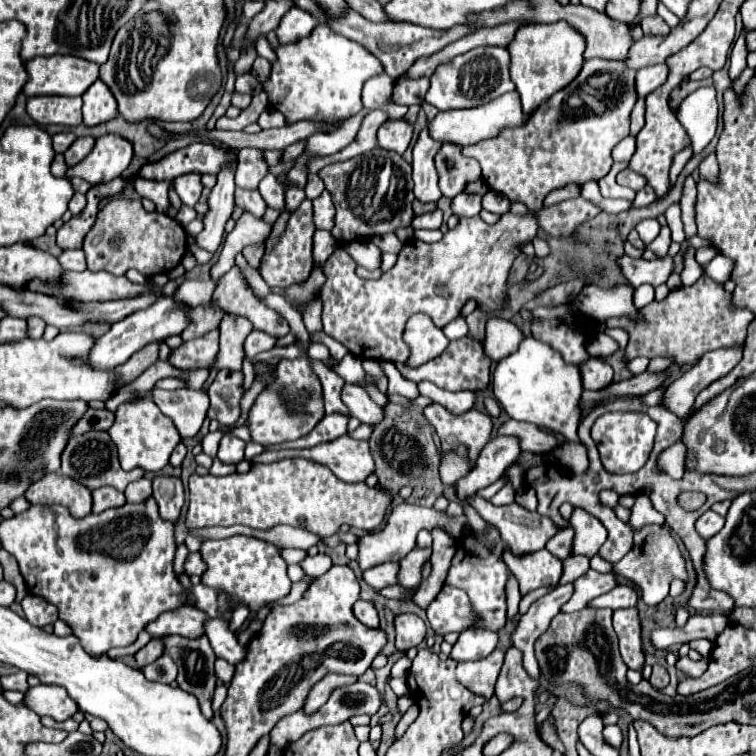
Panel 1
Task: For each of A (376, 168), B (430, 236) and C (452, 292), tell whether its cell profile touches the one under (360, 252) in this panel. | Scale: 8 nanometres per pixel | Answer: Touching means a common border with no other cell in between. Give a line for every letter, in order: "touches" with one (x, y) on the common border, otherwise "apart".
A: touches (355, 239)
B: apart
C: touches (349, 255)

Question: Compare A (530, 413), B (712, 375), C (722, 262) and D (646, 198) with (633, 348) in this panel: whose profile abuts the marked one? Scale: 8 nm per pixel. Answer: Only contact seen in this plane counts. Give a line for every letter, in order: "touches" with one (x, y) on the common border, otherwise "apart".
A: apart
B: touches (720, 347)
C: touches (712, 278)
D: apart

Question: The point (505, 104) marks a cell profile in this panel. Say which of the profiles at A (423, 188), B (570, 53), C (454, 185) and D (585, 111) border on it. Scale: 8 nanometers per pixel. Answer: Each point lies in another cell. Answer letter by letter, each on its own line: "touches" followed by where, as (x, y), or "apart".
A: touches (432, 137)
B: touches (520, 103)
C: touches (453, 143)
D: touches (497, 134)

